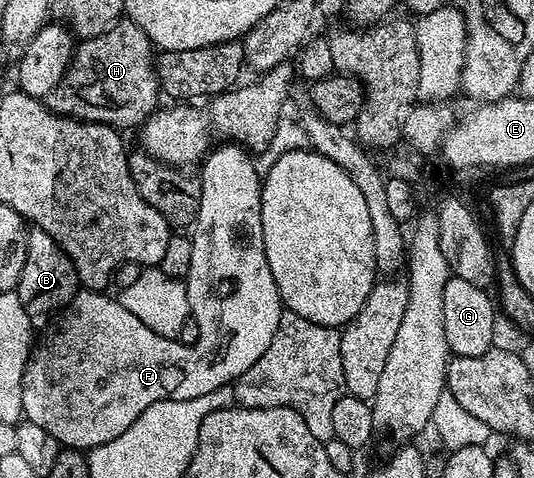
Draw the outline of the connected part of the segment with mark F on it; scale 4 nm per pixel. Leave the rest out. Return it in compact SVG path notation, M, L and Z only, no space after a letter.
M217 145L205 156L199 167L199 170L201 170L199 172L201 204L199 205L196 224L191 231L193 240L191 269L183 280L187 301L189 302L190 316L199 325L196 343L183 343L176 338L155 333L151 329L147 329L147 325L143 325L143 321L139 321L135 317L135 313L127 313L127 309L123 309L123 305L116 298L108 299L108 294L100 291L81 289L78 290L77 296L69 302L68 307L64 308L56 316L56 319L58 318L57 324L42 337L41 344L39 344L39 339L36 346L32 348L25 371L22 374L23 415L28 422L39 425L42 429L47 429L47 433L51 433L51 437L55 437L55 441L62 448L92 449L103 445L107 441L115 441L115 437L119 437L125 429L132 425L149 405L164 399L202 397L203 394L225 389L228 383L230 386L243 373L247 373L247 369L251 369L251 365L255 365L255 361L259 361L259 357L263 357L263 353L267 353L267 345L271 345L271 337L275 337L275 329L279 329L283 304L279 289L275 285L275 277L271 277L271 265L267 265L267 253L263 245L263 213L261 212L261 185L263 179L259 171L257 175L257 167L248 157L250 158L246 148L236 145Z

